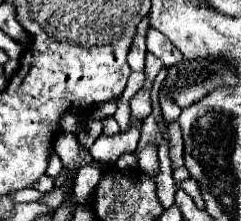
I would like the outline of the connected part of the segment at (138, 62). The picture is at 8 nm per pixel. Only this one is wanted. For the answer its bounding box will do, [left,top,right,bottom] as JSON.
[129,18,149,70]

